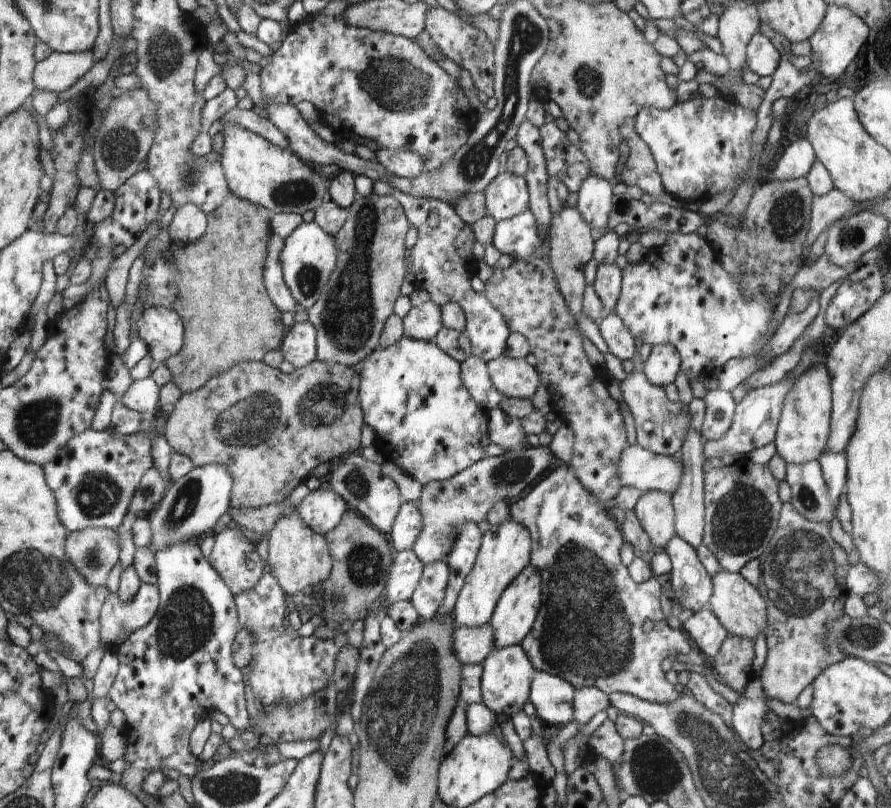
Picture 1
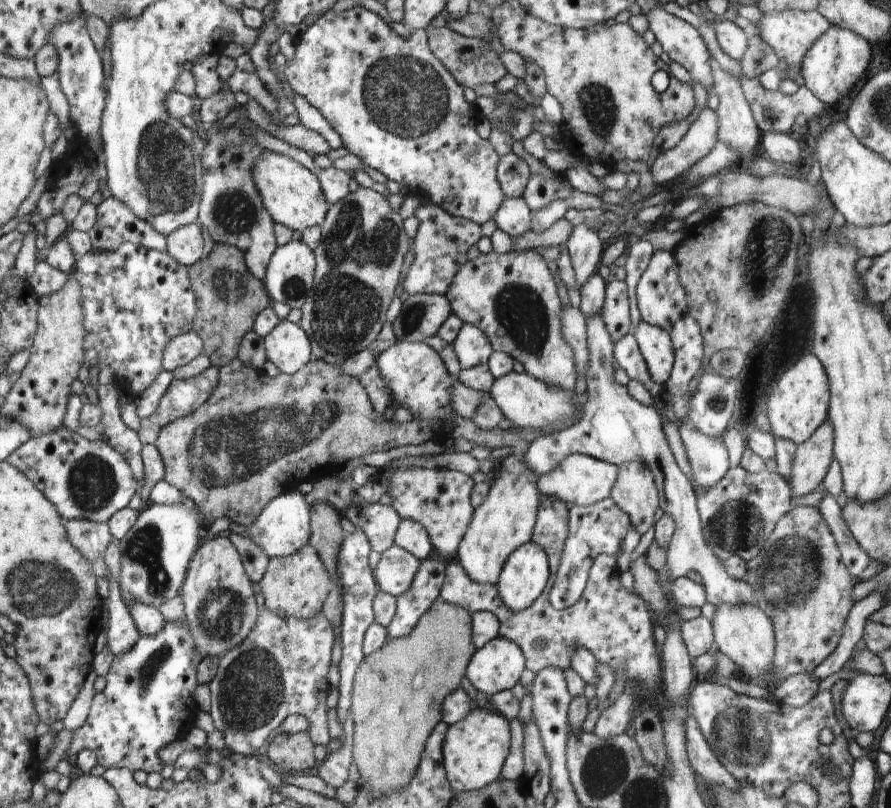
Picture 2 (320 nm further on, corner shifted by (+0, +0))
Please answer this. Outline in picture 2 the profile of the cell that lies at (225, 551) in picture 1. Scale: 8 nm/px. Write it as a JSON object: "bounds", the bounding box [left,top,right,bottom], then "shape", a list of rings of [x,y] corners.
{"bounds":[180,533,258,660],"shape":[[[221,533],[198,547],[190,561],[188,576],[182,583],[180,594],[185,624],[193,635],[195,648],[203,657],[220,660],[229,650],[236,649],[258,622],[258,606],[252,584],[227,533]]]}

